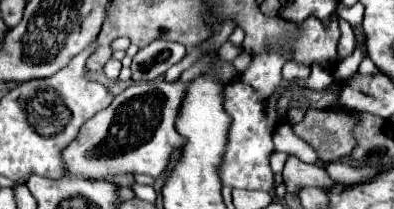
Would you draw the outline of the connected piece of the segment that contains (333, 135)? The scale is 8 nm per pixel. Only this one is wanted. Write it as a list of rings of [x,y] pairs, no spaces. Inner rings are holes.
[[[309,109],[301,123],[293,125],[295,135],[305,139],[319,155],[321,163],[335,163],[355,149],[355,113],[339,109]]]

